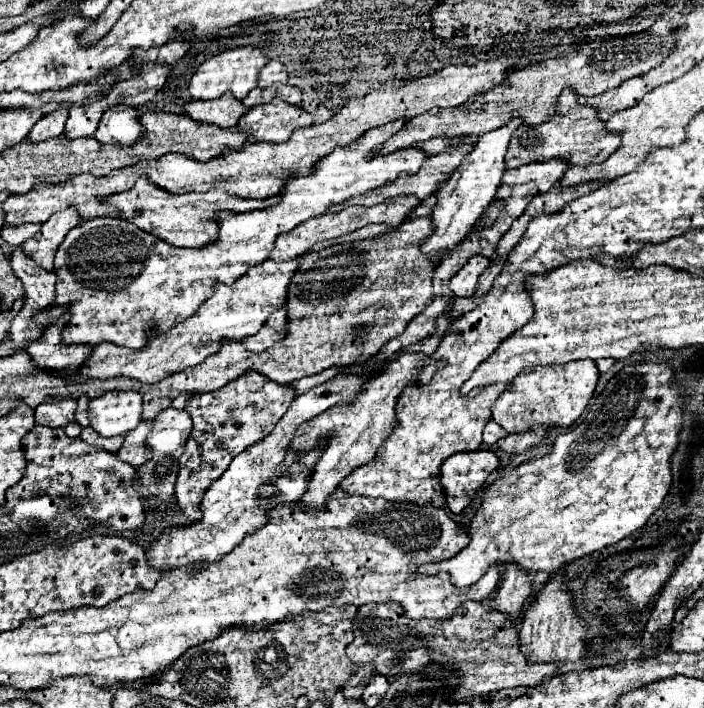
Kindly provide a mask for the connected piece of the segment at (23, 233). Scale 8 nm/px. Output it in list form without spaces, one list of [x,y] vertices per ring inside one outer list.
[[[25,223],[25,225],[19,225],[19,227],[11,227],[9,225],[9,227],[3,227],[1,229],[1,237],[9,245],[21,245],[29,237],[33,237],[39,229],[41,229],[41,225],[37,225],[37,223]]]

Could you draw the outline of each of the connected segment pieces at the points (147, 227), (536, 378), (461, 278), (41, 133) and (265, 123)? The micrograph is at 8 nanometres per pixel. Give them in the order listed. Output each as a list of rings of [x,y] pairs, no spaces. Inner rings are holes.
[[[139,177],[139,181],[133,185],[133,189],[109,195],[101,201],[103,205],[111,205],[119,209],[121,219],[137,225],[139,229],[175,245],[175,247],[201,247],[209,241],[217,239],[217,223],[215,223],[215,211],[251,211],[251,209],[263,209],[267,205],[277,203],[275,197],[261,199],[261,201],[245,201],[233,197],[233,201],[227,199],[225,193],[219,189],[207,191],[207,193],[187,193],[187,195],[173,195],[165,193],[165,189],[157,189],[147,177]],[[239,201],[239,205],[237,205]]]
[[[569,361],[561,365],[541,365],[541,369],[525,369],[511,381],[511,389],[505,391],[493,405],[493,419],[507,433],[521,433],[533,429],[533,425],[559,425],[569,427],[587,407],[593,397],[599,379],[599,369],[593,361]]]
[[[475,255],[471,257],[465,267],[461,267],[461,271],[457,275],[453,275],[451,283],[449,283],[449,289],[453,291],[453,295],[457,297],[469,297],[475,293],[475,285],[477,285],[477,279],[479,275],[491,265],[489,259],[481,257],[481,255]]]
[[[61,107],[45,117],[41,117],[41,121],[29,131],[27,139],[29,141],[43,141],[43,139],[51,139],[63,133],[63,125],[67,121],[69,115],[69,107]]]
[[[271,101],[265,105],[257,105],[249,109],[239,119],[239,129],[249,137],[249,141],[265,141],[265,143],[283,143],[289,139],[293,129],[309,127],[313,119],[301,107]]]

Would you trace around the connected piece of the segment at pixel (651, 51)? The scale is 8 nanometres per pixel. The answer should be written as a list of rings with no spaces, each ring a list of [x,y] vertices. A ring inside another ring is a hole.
[[[657,17],[653,27],[643,33],[585,43],[581,51],[571,53],[567,57],[529,63],[521,69],[511,71],[511,75],[503,83],[495,85],[493,89],[477,97],[471,97],[467,103],[459,107],[431,109],[413,117],[397,135],[385,141],[381,153],[391,153],[399,147],[411,147],[417,141],[427,141],[441,135],[483,135],[491,129],[505,125],[505,121],[509,121],[511,117],[523,117],[527,125],[541,125],[541,121],[549,121],[549,117],[553,117],[553,105],[557,105],[557,97],[565,87],[571,87],[577,95],[585,97],[599,95],[607,89],[615,89],[617,85],[621,85],[621,81],[639,77],[641,73],[647,73],[649,69],[665,61],[665,57],[669,57],[669,53],[673,51],[677,33],[681,33],[677,27],[671,27],[663,17]],[[649,57],[653,57],[653,61],[649,61]]]

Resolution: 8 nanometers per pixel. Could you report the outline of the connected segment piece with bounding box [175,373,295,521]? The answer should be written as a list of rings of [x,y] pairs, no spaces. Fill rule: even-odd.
[[[259,373],[241,375],[217,389],[217,393],[193,395],[185,407],[193,419],[193,431],[179,457],[179,473],[175,481],[175,501],[189,519],[195,521],[201,517],[199,503],[209,485],[223,475],[233,457],[273,431],[293,399],[295,393],[287,385],[277,385]]]

